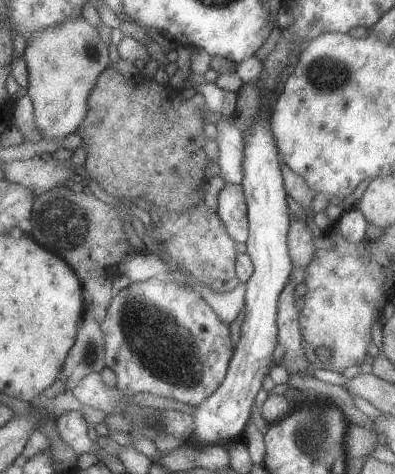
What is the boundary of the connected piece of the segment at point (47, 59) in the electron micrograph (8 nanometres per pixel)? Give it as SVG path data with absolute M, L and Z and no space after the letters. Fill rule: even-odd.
M86 19L67 20L56 28L37 32L24 51L30 71L28 94L35 106L35 123L45 139L64 139L85 123L89 100L98 79L110 67L110 51L99 29Z

